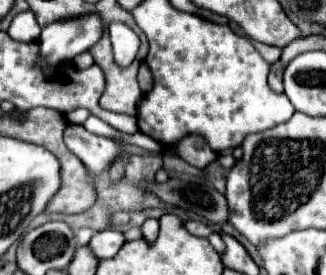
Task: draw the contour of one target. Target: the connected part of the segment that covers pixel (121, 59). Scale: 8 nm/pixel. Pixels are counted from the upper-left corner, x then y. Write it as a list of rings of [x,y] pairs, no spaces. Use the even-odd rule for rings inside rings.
[[[112,22],[108,25],[109,32],[112,32],[112,47],[114,47],[114,59],[118,65],[126,67],[132,63],[136,51],[138,51],[138,37],[136,33],[126,27],[124,23]]]

